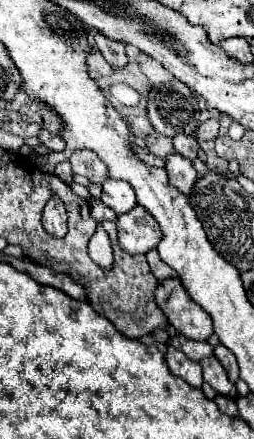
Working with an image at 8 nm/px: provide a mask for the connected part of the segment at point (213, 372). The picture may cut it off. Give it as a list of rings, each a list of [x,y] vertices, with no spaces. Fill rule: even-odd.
[[[215,356],[211,358],[205,358],[201,362],[203,366],[203,380],[221,396],[227,396],[227,398],[237,398],[237,390],[235,390],[235,384],[229,382],[227,378],[227,372],[225,368],[219,364],[219,360]]]

